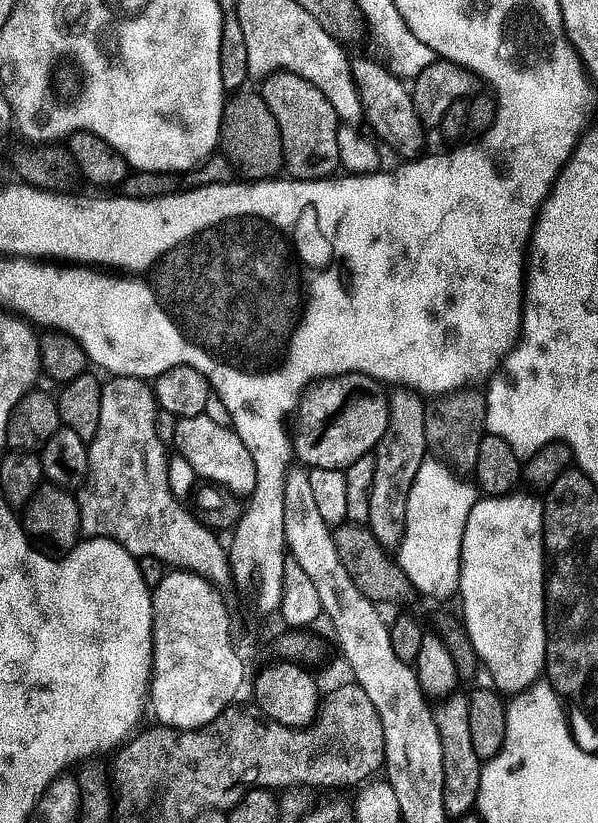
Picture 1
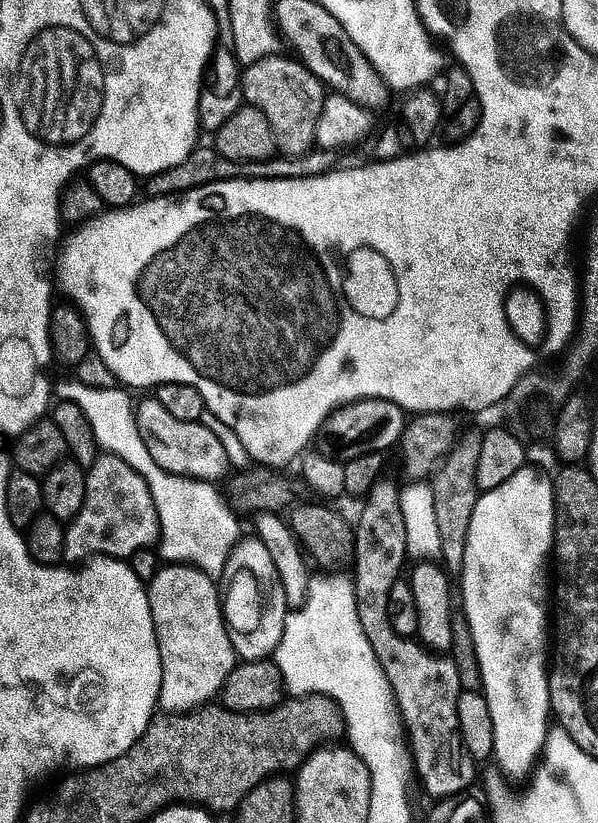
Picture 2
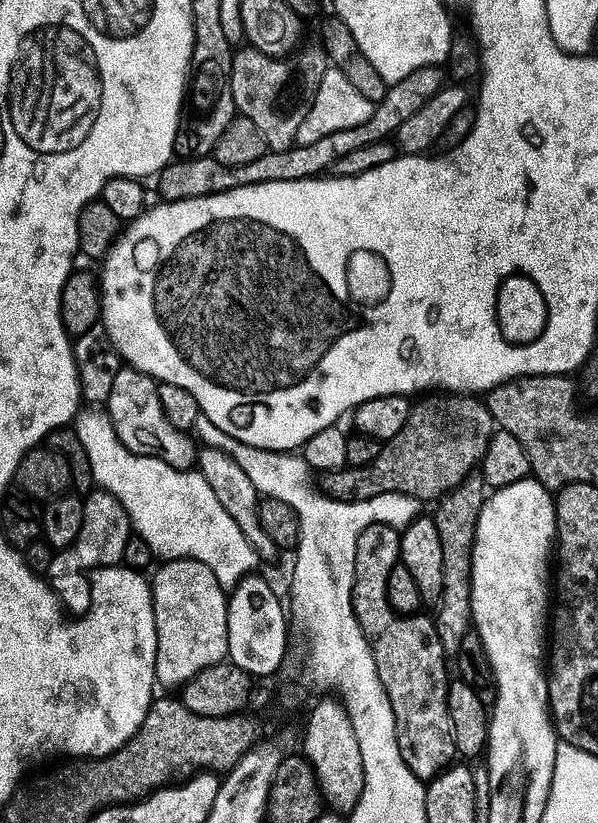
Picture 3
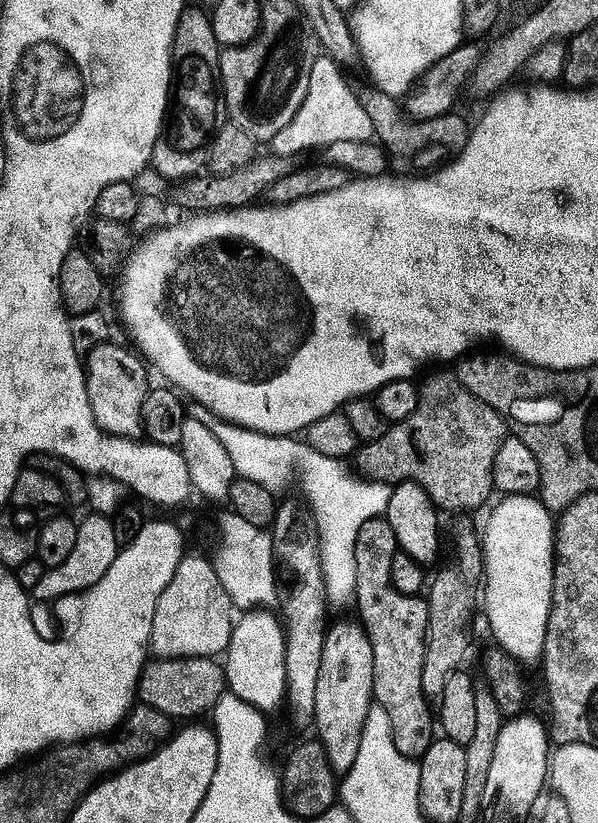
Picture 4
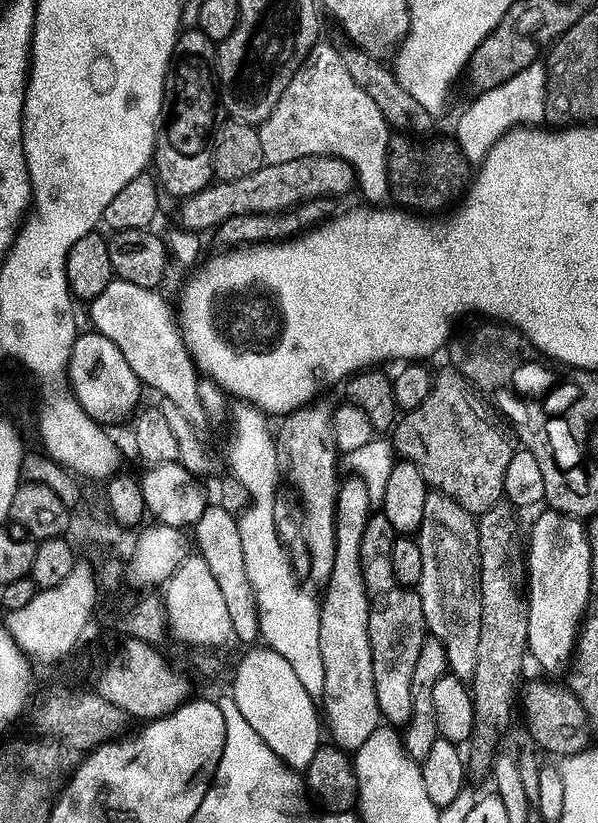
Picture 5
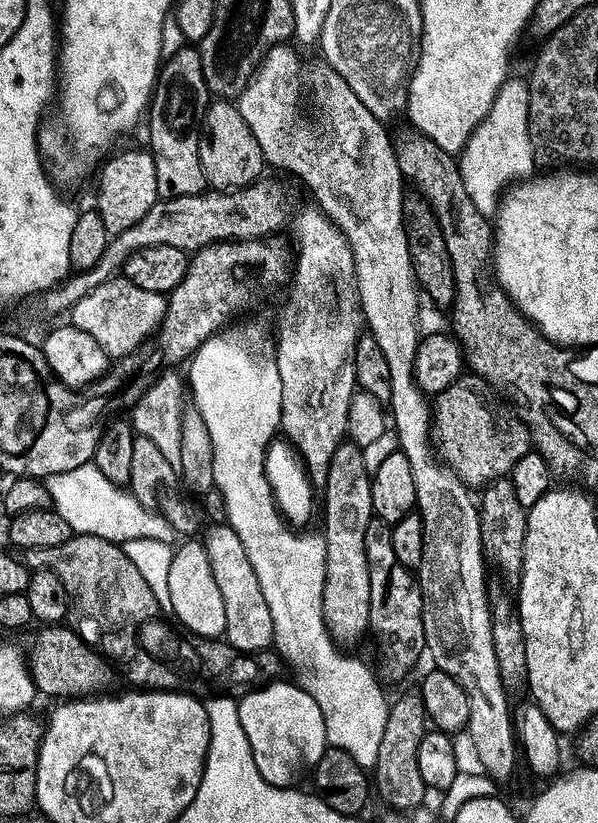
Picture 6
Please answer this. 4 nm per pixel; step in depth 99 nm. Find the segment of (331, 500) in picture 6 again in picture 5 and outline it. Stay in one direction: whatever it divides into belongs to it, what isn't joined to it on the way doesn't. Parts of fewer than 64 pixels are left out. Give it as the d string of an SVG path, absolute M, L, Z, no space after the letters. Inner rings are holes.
M359 478L343 481L336 503L334 574L323 593L320 609L320 645L324 667L322 716L327 731L332 731L331 743L349 754L359 752L382 727L370 646L370 602L362 574L362 538L366 538L368 519L373 514L374 502L366 482Z

